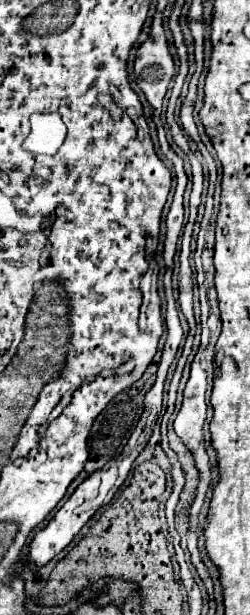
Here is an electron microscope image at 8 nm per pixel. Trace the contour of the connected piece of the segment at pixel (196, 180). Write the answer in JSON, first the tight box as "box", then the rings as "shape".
{"box":[188,154,202,226],"shape":[[[188,154],[190,156],[190,164],[192,164],[192,192],[190,192],[190,222],[188,222],[188,226],[192,226],[192,222],[194,222],[194,216],[196,216],[196,210],[198,210],[198,206],[200,206],[200,194],[202,194],[202,166],[200,166],[200,162],[192,156],[192,154]]]}

